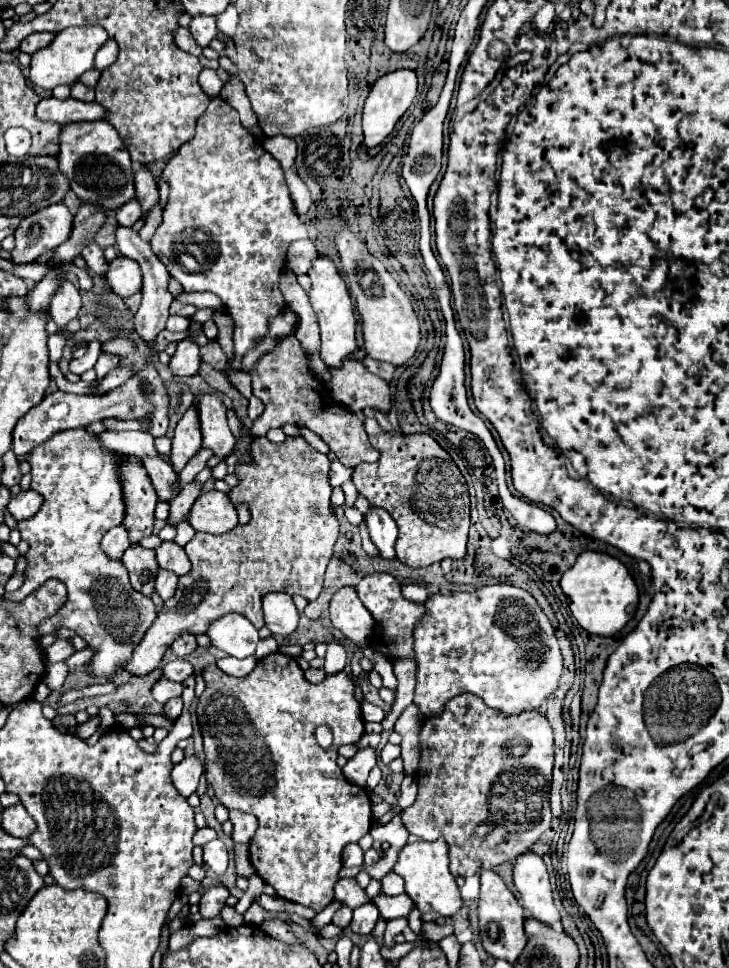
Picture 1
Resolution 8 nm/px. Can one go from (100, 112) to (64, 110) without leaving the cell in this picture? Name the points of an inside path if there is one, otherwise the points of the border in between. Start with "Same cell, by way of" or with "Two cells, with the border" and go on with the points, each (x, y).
Same cell, by way of (89, 108)

